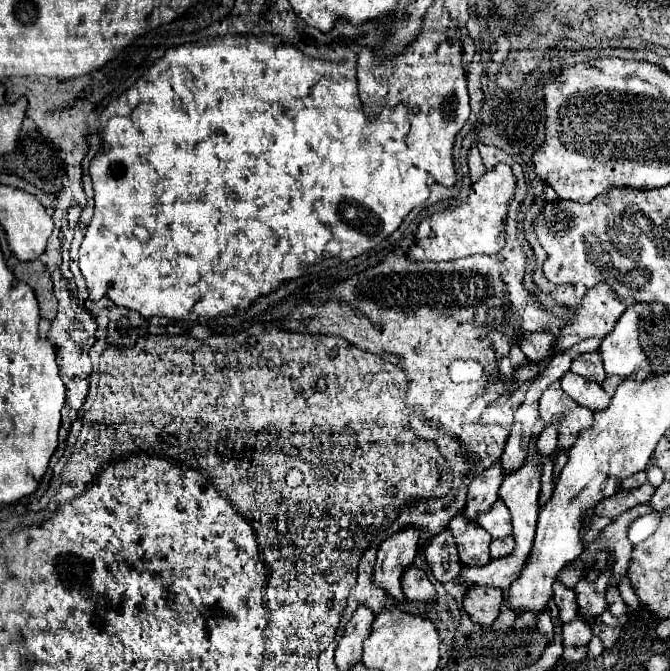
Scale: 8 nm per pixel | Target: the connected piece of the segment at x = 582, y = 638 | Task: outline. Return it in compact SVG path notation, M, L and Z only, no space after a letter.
M575 618L567 624L563 624L563 644L565 646L581 646L581 644L589 644L589 640L593 638L591 626L585 618Z

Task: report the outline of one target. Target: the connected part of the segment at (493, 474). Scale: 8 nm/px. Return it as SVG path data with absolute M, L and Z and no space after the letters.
M493 464L471 482L467 504L463 510L467 520L475 520L479 514L487 512L499 500L499 486L503 484L503 476L505 474L501 472L501 466Z

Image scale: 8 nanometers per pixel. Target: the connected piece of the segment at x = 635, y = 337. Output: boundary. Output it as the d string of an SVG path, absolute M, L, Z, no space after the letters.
M629 306L617 320L615 328L603 338L599 354L607 376L631 376L639 370L645 354L639 346L639 314Z

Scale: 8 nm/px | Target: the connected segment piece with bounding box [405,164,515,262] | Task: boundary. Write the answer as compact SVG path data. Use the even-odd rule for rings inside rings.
M497 164L487 170L473 186L467 200L459 206L449 206L425 218L417 228L415 244L407 248L411 262L443 262L473 254L497 254L505 246L507 204L515 192L515 178L507 164Z

